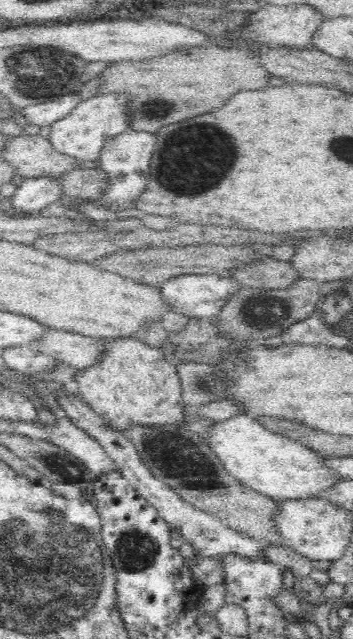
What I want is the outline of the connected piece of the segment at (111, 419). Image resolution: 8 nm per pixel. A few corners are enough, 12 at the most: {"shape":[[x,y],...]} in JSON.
{"shape":[[132,337],[73,389],[110,429],[179,425],[175,363]]}

